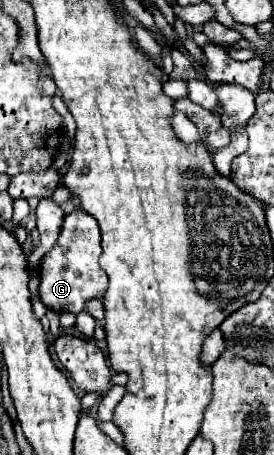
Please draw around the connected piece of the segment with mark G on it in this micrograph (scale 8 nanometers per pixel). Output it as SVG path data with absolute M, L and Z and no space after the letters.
M75 209L65 216L61 235L51 251L45 253L39 267L39 295L51 311L81 313L89 299L101 299L107 291L107 275L99 267L101 235L95 217L83 209Z

